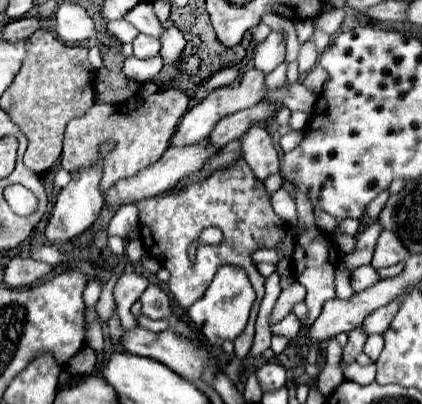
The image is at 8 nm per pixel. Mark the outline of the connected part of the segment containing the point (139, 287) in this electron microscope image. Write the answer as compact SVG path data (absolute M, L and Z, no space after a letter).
M126 272L122 274L118 280L116 280L116 286L114 286L114 298L116 298L116 312L118 312L118 318L120 318L120 324L126 332L134 330L138 324L136 324L136 318L130 314L130 306L142 296L142 292L148 288L148 278L144 278L142 274L136 274L136 272Z

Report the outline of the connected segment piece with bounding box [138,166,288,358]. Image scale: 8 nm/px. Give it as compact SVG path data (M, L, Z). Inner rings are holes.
M232 166L228 170L214 172L204 182L192 184L190 188L186 188L186 192L180 192L180 196L166 196L166 194L154 196L138 204L138 208L142 224L140 228L142 242L146 250L154 258L158 258L162 266L170 272L170 294L182 310L190 308L198 298L202 298L218 266L234 264L242 266L248 272L250 282L256 290L256 304L252 306L250 320L244 332L234 340L234 354L238 358L246 358L254 338L254 322L258 316L258 308L264 298L264 278L256 270L251 254L260 248L276 248L288 230L286 223L274 214L264 184L258 178L254 178L248 166ZM208 226L222 230L224 234L222 244L198 246L196 252L192 254L192 242L196 242L200 230Z

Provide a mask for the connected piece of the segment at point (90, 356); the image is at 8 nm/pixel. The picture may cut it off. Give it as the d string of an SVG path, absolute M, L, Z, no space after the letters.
M82 348L78 352L78 356L74 356L74 360L70 360L70 364L66 364L66 366L76 376L88 376L88 374L92 374L96 370L96 364L98 362L96 362L94 350L92 348Z

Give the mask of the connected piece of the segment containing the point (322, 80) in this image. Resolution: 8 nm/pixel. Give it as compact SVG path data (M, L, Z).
M314 66L314 68L306 74L306 78L304 78L304 86L310 88L310 90L314 90L314 92L320 92L320 90L322 90L322 84L326 84L326 80L328 80L326 70L320 68L320 66Z

